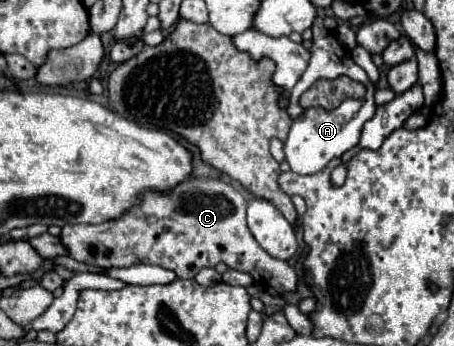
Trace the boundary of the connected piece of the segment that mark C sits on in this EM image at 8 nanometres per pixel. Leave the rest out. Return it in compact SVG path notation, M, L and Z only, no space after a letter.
M186 179L170 193L146 191L142 195L142 203L134 205L120 219L106 221L100 225L66 225L60 233L60 243L66 247L68 257L94 265L94 267L130 267L134 265L134 257L140 263L158 265L176 273L178 279L194 279L194 275L202 267L216 267L216 263L224 261L230 269L238 269L250 273L254 277L254 285L260 291L270 295L282 295L284 291L296 289L296 273L294 269L280 259L270 257L254 239L246 225L246 199L228 183L218 179Z

